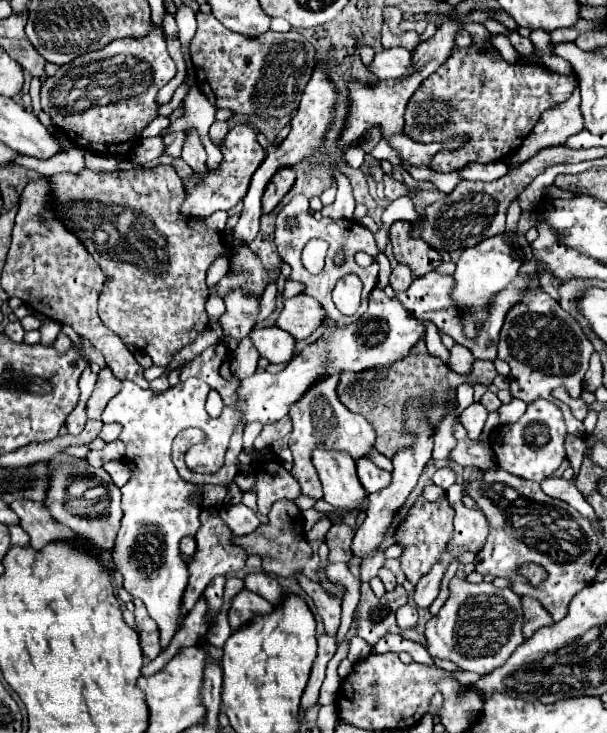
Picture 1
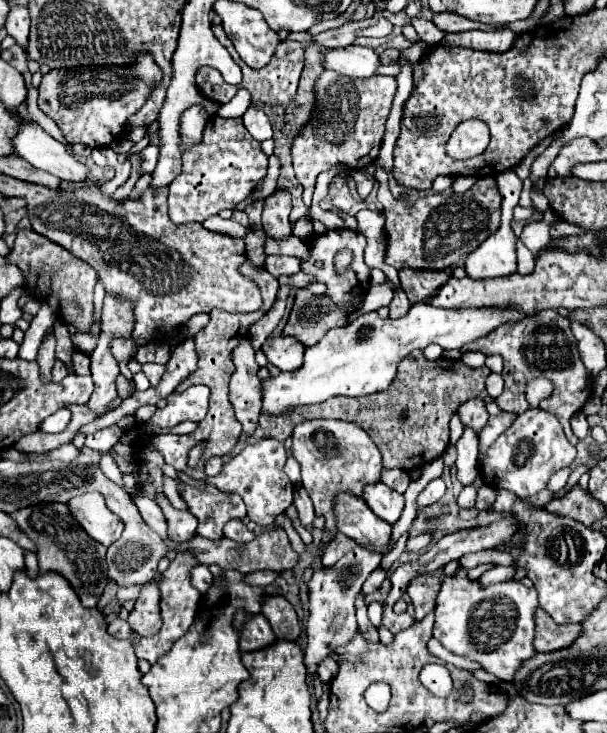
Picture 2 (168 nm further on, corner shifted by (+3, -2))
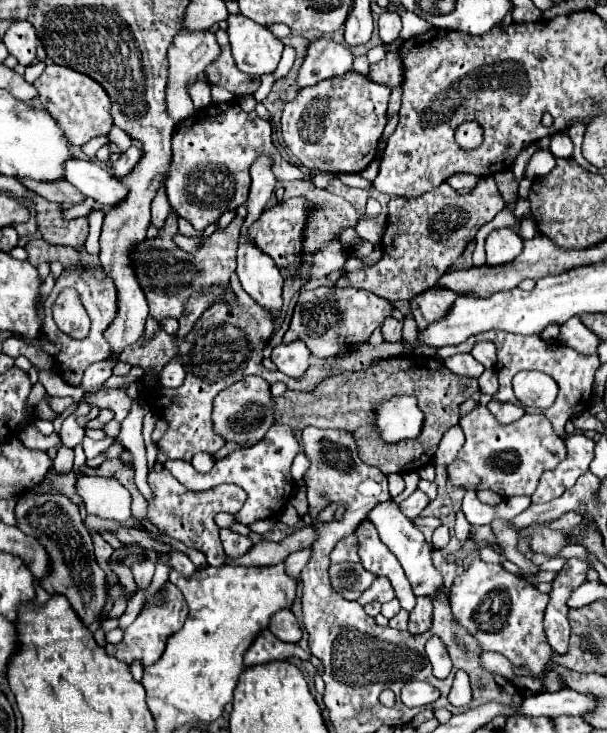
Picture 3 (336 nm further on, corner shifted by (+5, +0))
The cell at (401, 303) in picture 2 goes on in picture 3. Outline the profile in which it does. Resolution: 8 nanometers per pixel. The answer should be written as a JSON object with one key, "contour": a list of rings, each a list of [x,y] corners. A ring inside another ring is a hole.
{"contour":[[[387,318],[383,322],[383,338],[385,342],[401,342],[401,328],[403,324],[397,318]]]}

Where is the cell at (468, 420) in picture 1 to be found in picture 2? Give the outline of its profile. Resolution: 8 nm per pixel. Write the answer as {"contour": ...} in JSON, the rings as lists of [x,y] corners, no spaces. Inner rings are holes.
{"contour":[[[465,428],[461,440],[457,442],[457,460],[455,460],[455,468],[457,468],[457,480],[463,486],[469,486],[475,482],[475,478],[479,476],[479,468],[477,468],[477,434],[469,428]]]}

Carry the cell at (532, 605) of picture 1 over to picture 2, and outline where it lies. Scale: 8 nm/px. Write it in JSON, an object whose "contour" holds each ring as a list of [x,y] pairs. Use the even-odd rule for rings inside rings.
{"contour":[[[537,608],[535,616],[535,648],[537,652],[553,652],[553,650],[563,650],[569,648],[577,636],[581,636],[583,626],[581,624],[567,624],[567,626],[557,626],[541,608]]]}

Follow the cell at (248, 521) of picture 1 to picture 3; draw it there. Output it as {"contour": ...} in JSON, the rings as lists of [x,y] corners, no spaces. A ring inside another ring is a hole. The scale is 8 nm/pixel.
{"contour":[[[221,528],[221,540],[223,540],[223,548],[225,548],[227,556],[245,554],[253,546],[253,542],[251,542],[249,536],[237,534],[231,528]]]}

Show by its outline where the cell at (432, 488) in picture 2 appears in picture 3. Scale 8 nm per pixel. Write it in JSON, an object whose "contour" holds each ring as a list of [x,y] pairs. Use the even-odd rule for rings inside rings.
{"contour":[[[415,490],[409,498],[405,498],[399,506],[403,510],[403,514],[409,518],[409,520],[415,520],[419,518],[419,514],[425,510],[425,506],[429,504],[429,496],[425,492],[419,492]]]}

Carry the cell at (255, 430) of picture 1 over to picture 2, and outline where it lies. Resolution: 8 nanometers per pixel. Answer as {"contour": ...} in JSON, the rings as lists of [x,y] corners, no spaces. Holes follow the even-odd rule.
{"contour":[[[247,338],[235,348],[233,362],[235,374],[229,382],[229,402],[233,404],[235,418],[241,422],[243,432],[251,434],[261,414],[261,380],[257,376],[259,364],[255,362],[255,350]]]}

